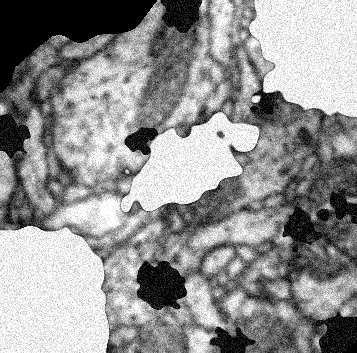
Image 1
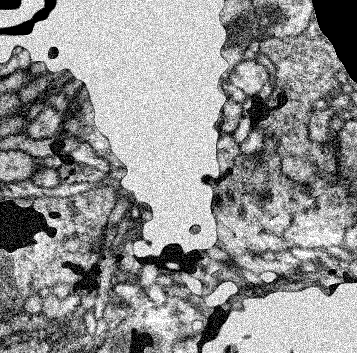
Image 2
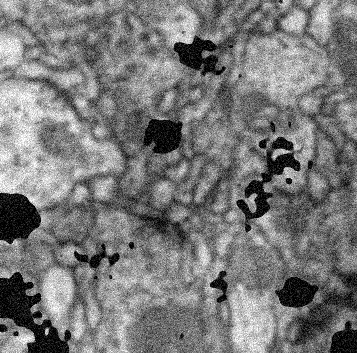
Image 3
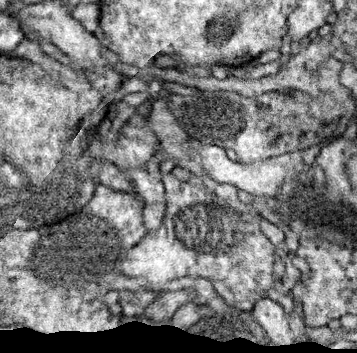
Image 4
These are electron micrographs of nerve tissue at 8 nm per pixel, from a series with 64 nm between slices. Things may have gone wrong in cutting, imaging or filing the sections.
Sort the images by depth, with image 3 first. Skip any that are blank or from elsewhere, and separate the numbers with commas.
3, 2, 4, 1

